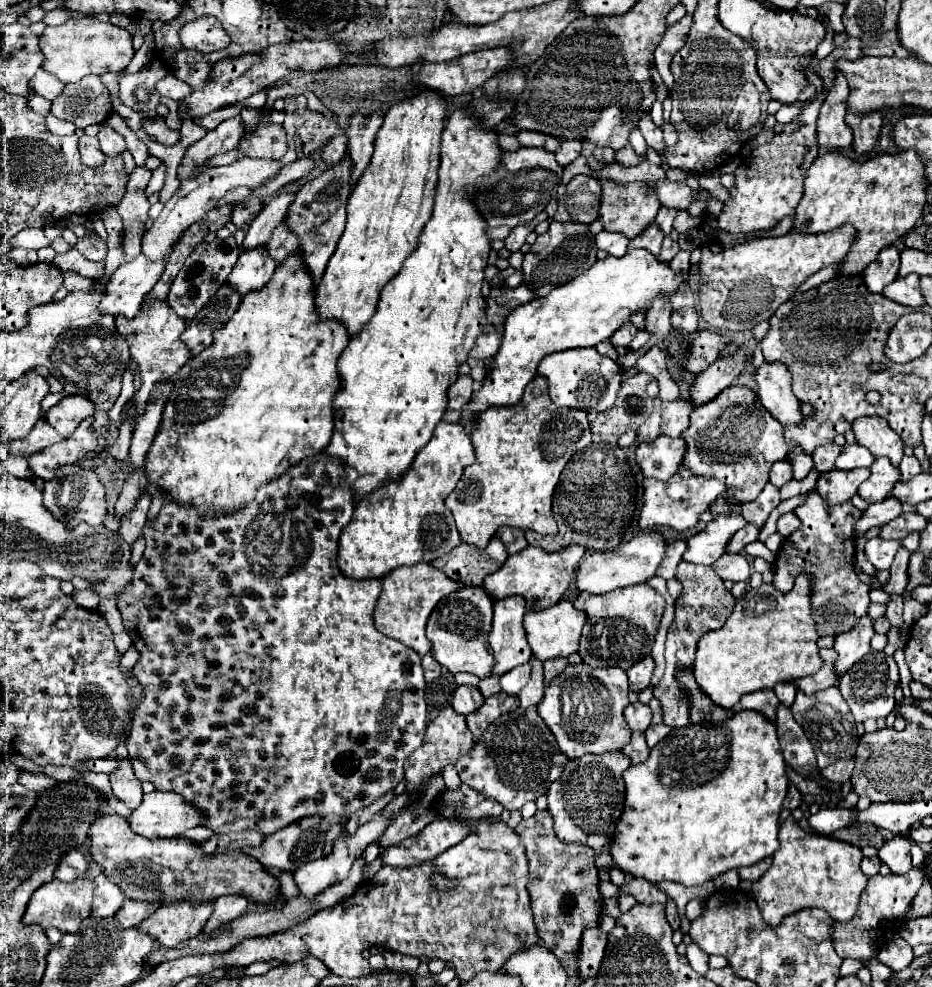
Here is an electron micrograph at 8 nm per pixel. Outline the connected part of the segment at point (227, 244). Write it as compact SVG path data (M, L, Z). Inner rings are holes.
M232 236L227 239L218 239L219 244L203 244L203 246L195 246L195 250L189 254L189 258L185 260L183 268L179 270L179 274L175 276L169 296L167 296L167 304L171 310L175 310L175 314L183 320L193 320L195 314L211 300L211 296L225 284L227 274L231 272L231 266L235 266L237 258L239 258L239 246Z

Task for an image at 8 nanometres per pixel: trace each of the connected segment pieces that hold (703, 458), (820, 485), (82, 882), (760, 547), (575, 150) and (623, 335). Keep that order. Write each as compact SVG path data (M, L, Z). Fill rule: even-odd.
M729 386L707 406L697 406L689 416L689 428L681 432L687 442L683 466L703 478L719 478L745 504L757 498L767 484L773 462L787 458L789 448L783 438L783 426L765 418L755 392L749 386Z
M859 468L859 470L829 470L829 472L823 472L819 474L817 478L817 486L815 490L819 492L819 496L825 500L825 502L831 502L831 504L841 504L841 502L847 502L851 500L855 494L857 494L857 488L863 480L869 478L869 470L867 468Z
M73 878L71 882L51 880L33 892L23 916L23 924L37 924L43 930L57 928L61 932L77 932L81 926L81 920L85 920L91 912L93 890L95 890L95 884L89 878Z
M757 540L755 542L749 543L745 546L745 552L747 552L747 556L751 556L751 558L765 558L767 562L773 562L775 560L775 554L766 547L765 543Z
M565 140L565 142L561 142L559 148L555 150L555 160L557 160L561 166L567 166L567 164L571 164L579 154L581 154L581 142Z
M627 322L625 326L621 326L621 328L611 336L611 342L613 342L615 346L629 346L629 342L633 340L635 334L637 334L637 328L635 328L631 322Z

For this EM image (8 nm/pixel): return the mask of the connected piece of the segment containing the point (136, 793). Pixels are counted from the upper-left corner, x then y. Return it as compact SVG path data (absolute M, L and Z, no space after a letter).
M121 740L117 746L117 758L121 760L121 766L111 774L111 786L113 786L113 794L125 802L127 808L135 808L139 806L141 798L143 798L143 790L141 790L141 782L135 778L133 770L131 770L131 760L127 760L127 750L125 750L125 742Z

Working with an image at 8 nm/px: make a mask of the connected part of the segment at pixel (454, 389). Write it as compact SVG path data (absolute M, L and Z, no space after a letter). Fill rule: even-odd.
M459 376L455 384L449 386L447 396L449 396L449 406L447 412L443 414L445 422L459 422L461 420L461 410L467 406L473 394L473 378L471 376Z

